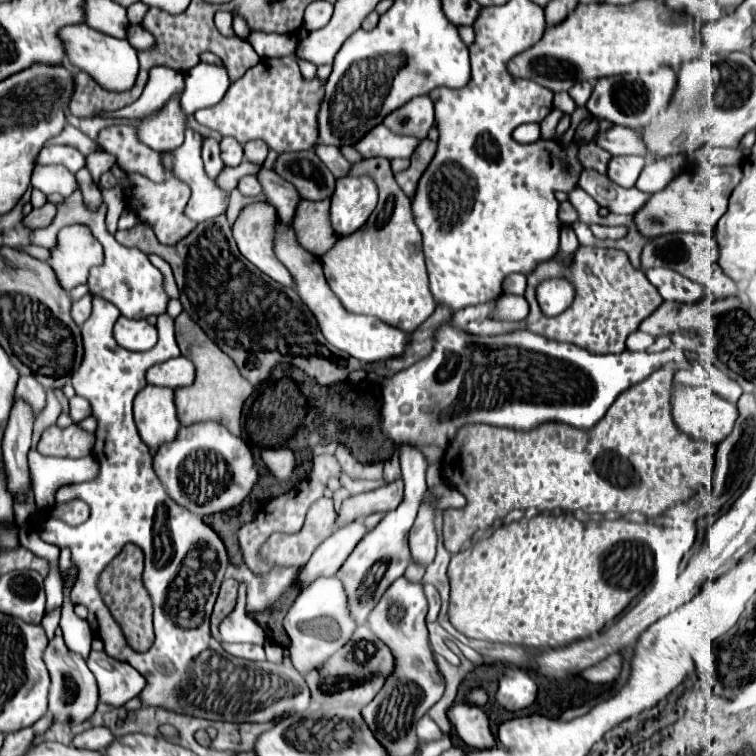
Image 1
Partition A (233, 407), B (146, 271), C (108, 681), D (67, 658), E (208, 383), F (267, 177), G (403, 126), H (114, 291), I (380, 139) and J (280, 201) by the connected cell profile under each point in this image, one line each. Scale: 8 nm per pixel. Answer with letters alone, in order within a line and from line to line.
A E
B H
C
D
F J
G
I

